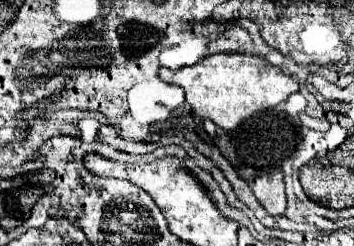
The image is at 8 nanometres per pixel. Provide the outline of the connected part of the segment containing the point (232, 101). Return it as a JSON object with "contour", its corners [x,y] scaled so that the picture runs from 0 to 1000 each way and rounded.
{"contour":[[[613,215],[506,289],[455,272],[449,313],[466,337],[506,346],[523,370],[545,467],[568,484],[596,484],[613,516],[636,533],[664,533],[681,492],[811,411],[811,394],[845,362],[839,329],[828,329],[794,280],[760,264],[749,240],[681,215]]]}

